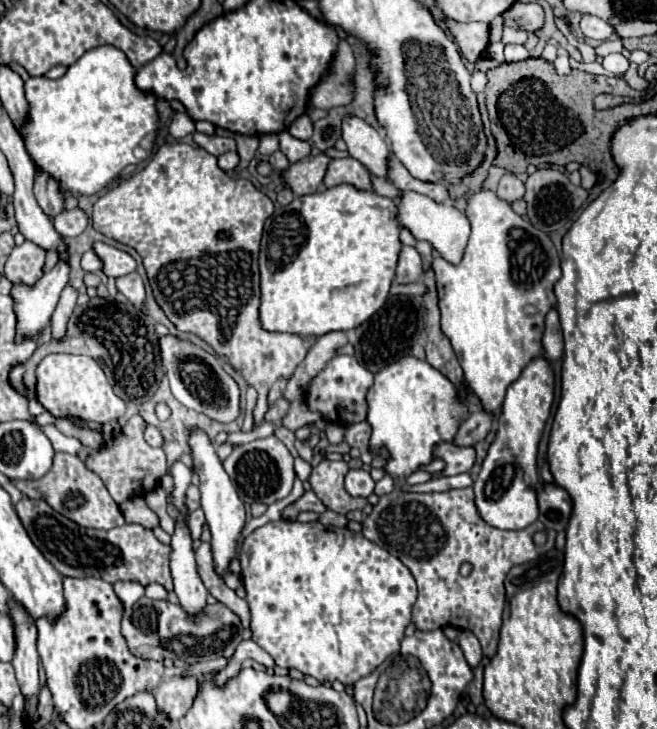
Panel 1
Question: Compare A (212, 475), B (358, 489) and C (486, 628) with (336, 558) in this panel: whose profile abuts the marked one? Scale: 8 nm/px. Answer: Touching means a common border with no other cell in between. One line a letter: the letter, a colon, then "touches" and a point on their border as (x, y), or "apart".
A: touches (239, 545)
B: apart
C: touches (402, 563)

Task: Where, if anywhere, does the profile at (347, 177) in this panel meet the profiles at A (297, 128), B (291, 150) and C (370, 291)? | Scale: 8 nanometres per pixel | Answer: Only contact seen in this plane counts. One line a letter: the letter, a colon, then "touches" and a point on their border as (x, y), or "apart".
A: apart
B: apart
C: touches (349, 184)

